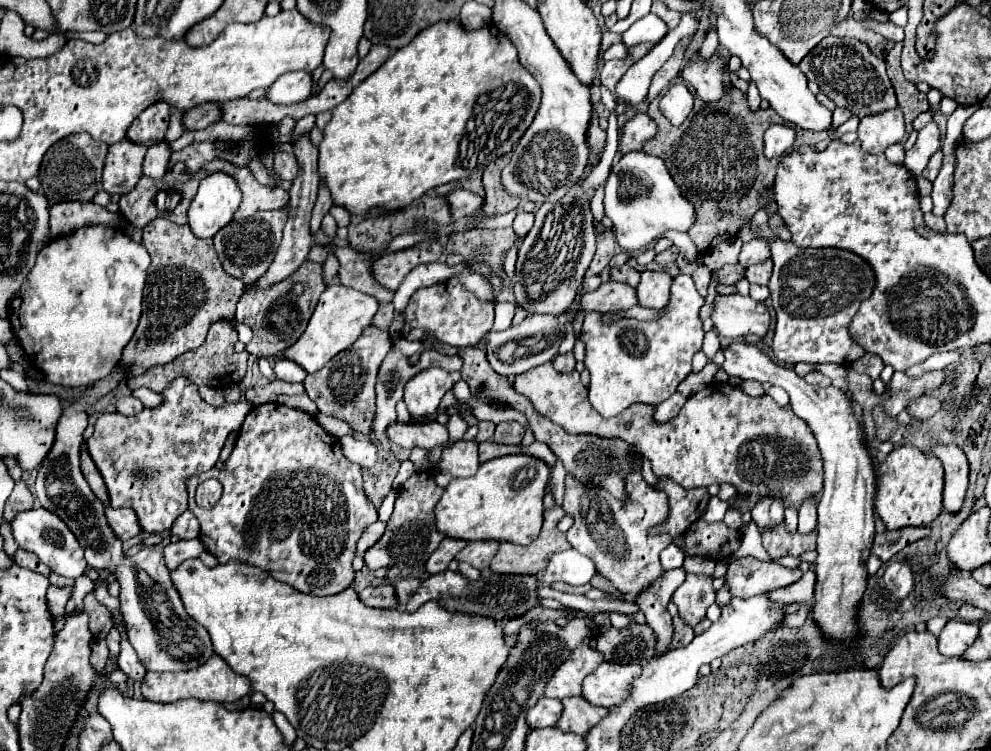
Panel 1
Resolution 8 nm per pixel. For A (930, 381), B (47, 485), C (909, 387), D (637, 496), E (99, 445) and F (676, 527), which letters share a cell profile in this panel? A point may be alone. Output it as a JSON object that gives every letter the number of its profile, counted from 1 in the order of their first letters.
{"A":1,"B":2,"C":1,"D":3,"E":4,"F":5}

